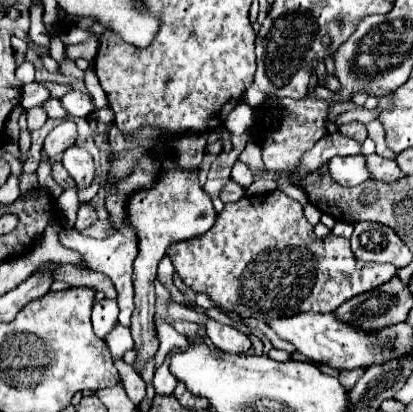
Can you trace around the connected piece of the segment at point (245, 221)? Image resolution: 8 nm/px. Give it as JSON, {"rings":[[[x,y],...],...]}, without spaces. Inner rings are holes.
{"rings":[[[280,190],[262,196],[244,196],[238,202],[226,204],[208,232],[172,244],[168,256],[188,288],[194,292],[206,292],[222,310],[232,310],[242,318],[252,316],[262,322],[274,316],[292,316],[298,312],[334,312],[352,296],[374,290],[396,276],[394,264],[362,262],[354,258],[346,238],[334,234],[316,238],[314,226],[304,216],[304,208]]]}

